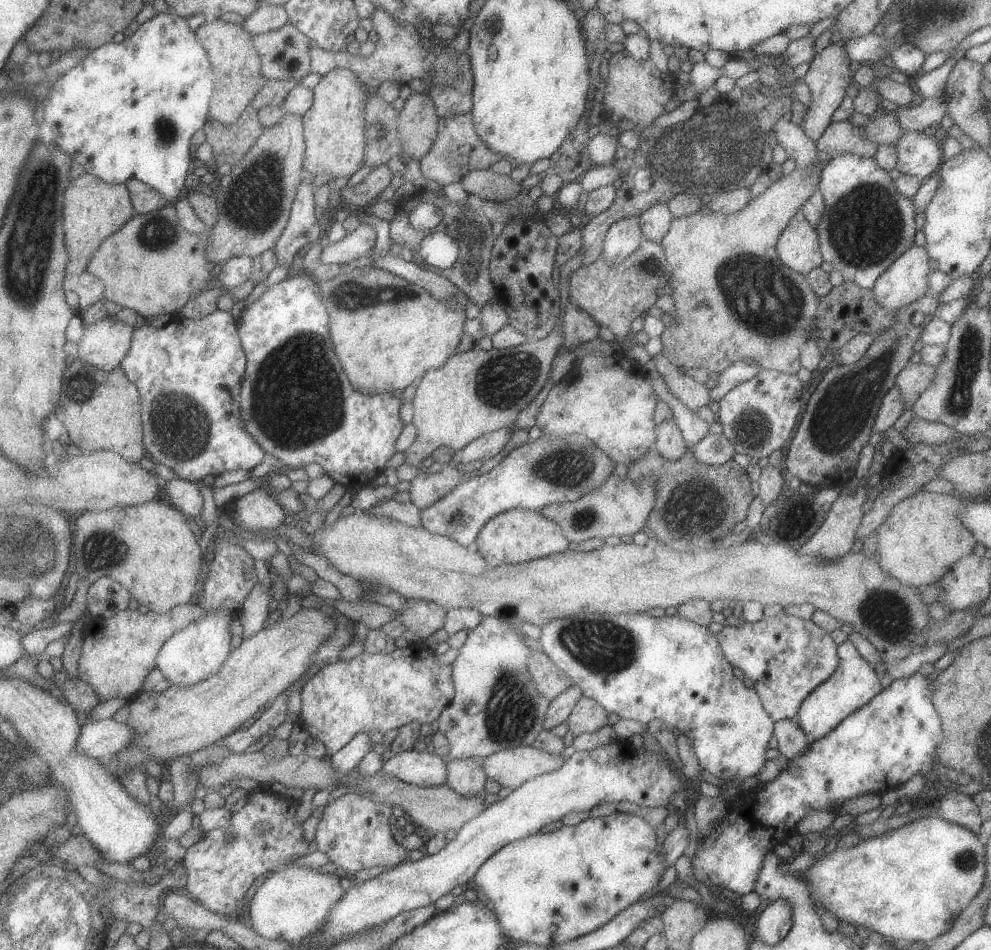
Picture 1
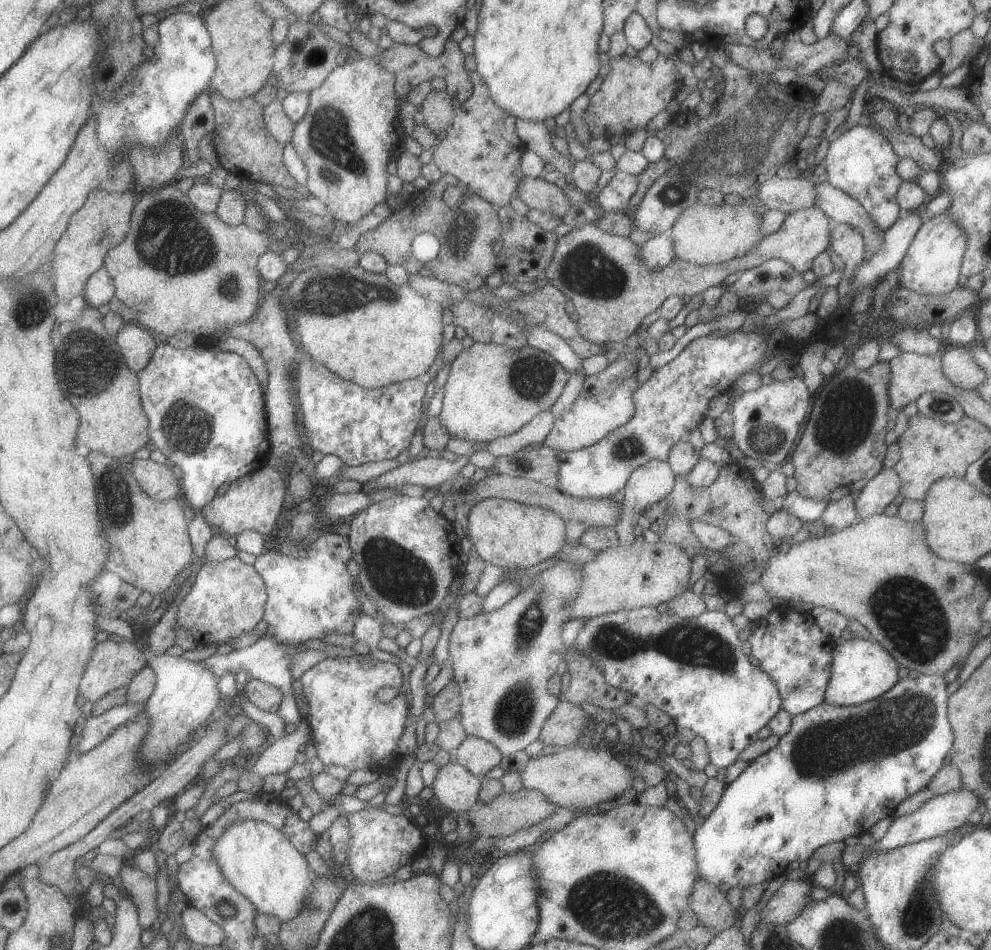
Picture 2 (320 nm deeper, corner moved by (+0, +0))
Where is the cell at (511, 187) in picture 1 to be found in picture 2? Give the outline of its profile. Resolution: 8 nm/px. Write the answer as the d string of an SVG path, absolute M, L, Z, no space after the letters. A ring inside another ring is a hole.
M541 177L522 178L517 196L517 201L520 200L528 209L548 212L560 220L572 207L572 202L562 189L544 181Z

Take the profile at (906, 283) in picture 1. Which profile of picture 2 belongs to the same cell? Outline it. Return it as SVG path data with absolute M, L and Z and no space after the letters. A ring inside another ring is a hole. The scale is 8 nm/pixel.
M947 211L924 218L900 260L897 270L898 286L926 295L944 295L956 289L967 239L963 229L954 223Z

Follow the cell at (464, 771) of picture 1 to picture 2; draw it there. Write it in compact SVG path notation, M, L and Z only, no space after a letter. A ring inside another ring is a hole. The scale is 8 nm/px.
M466 736L453 753L457 763L479 778L483 778L502 759L496 746L474 736Z

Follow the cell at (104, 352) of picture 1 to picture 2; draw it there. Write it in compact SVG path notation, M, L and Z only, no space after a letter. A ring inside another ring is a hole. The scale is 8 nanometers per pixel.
M136 322L123 325L114 337L114 341L118 347L116 353L121 354L127 368L134 373L149 362L156 349L151 332Z

